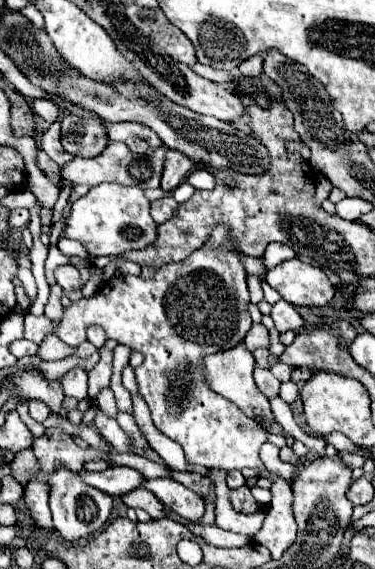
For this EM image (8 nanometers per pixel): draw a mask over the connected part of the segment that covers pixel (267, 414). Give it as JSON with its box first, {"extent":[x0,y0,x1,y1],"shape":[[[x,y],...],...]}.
{"extent":[205,342,275,428],"shape":[[[243,342],[237,344],[235,348],[231,348],[231,350],[227,350],[227,352],[217,352],[217,354],[211,354],[211,356],[205,358],[205,376],[207,376],[207,382],[209,382],[211,390],[225,396],[227,400],[237,404],[247,416],[259,420],[261,424],[265,424],[265,428],[269,428],[275,422],[275,418],[271,414],[267,396],[263,396],[259,392],[259,388],[253,380],[253,368],[255,368],[255,358],[245,348]]]}

